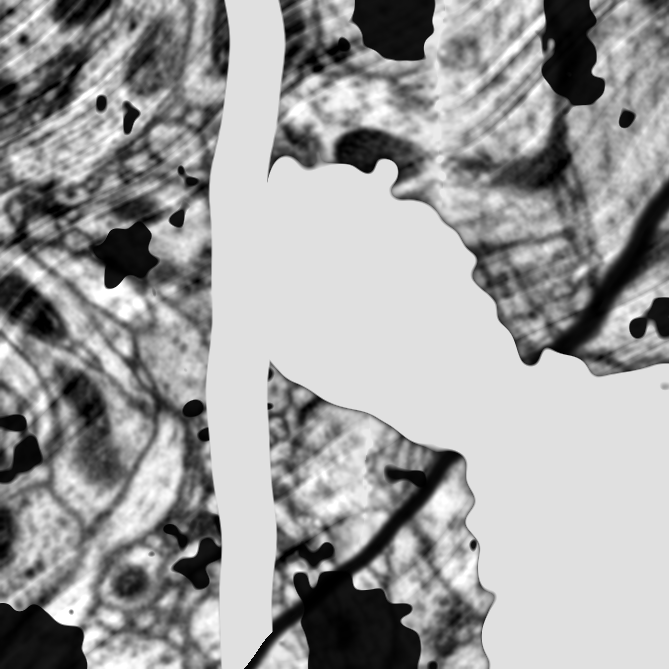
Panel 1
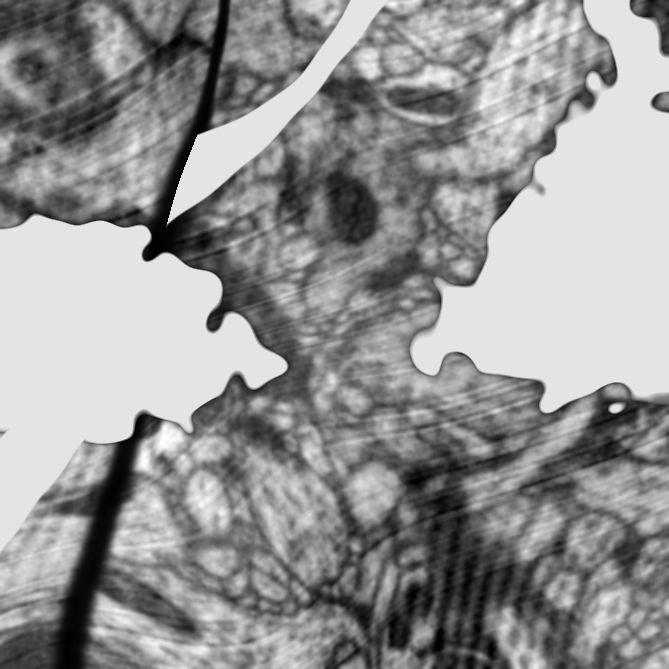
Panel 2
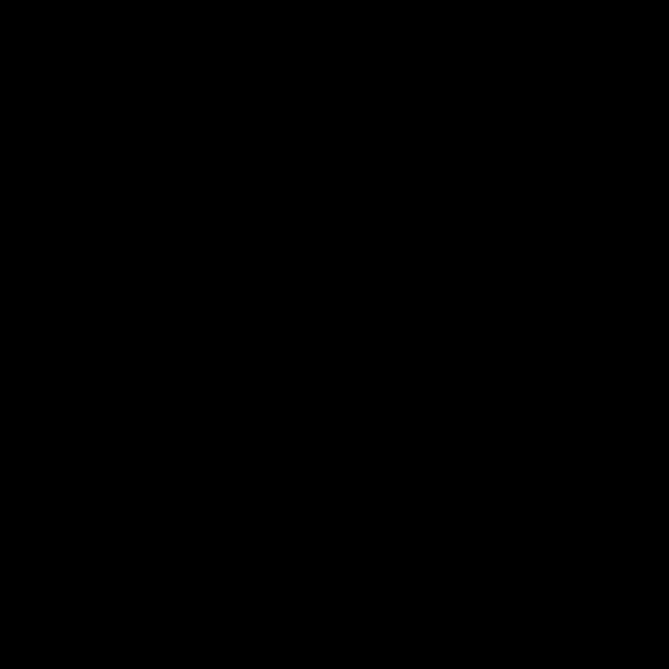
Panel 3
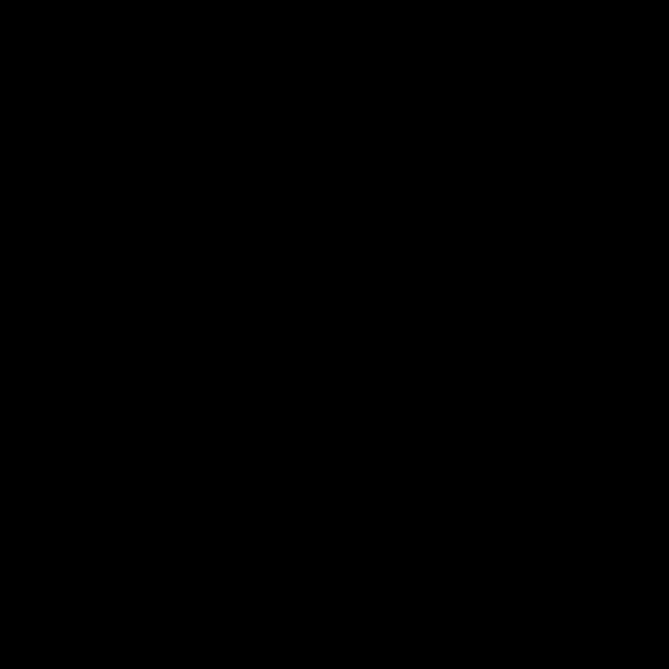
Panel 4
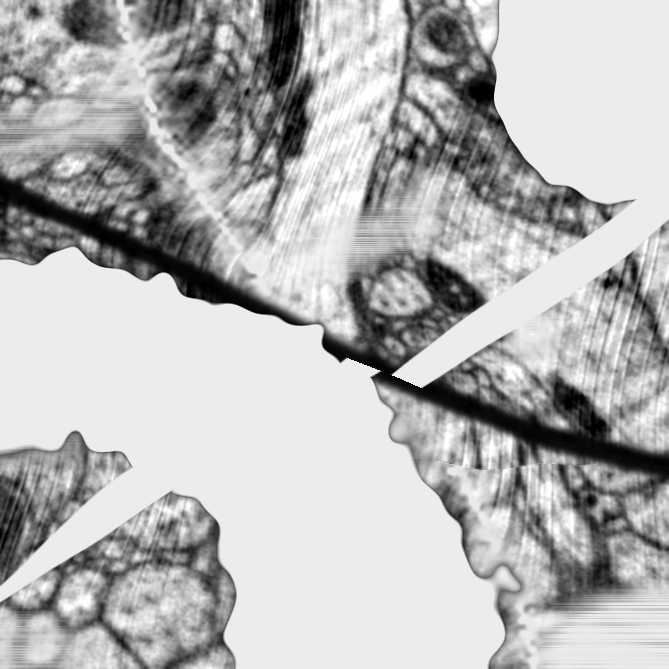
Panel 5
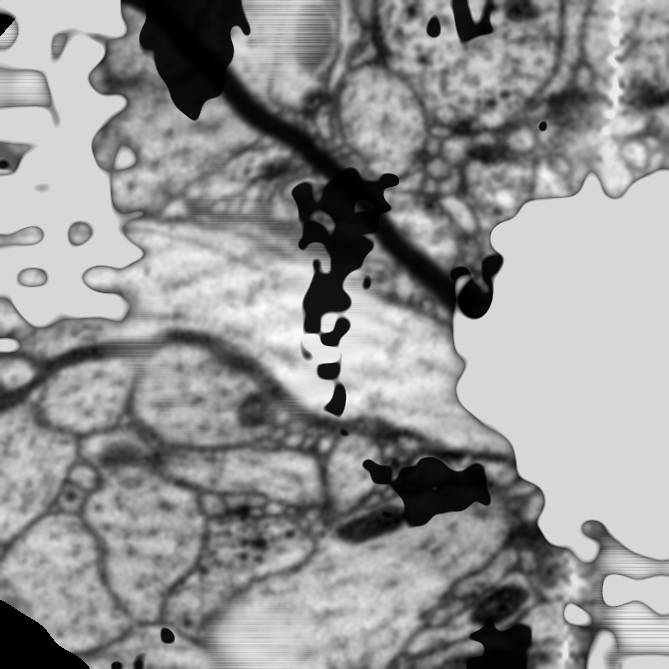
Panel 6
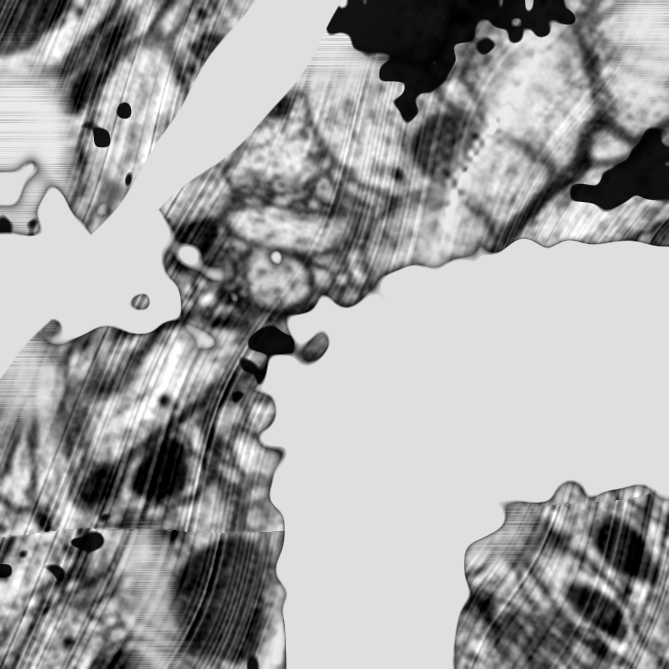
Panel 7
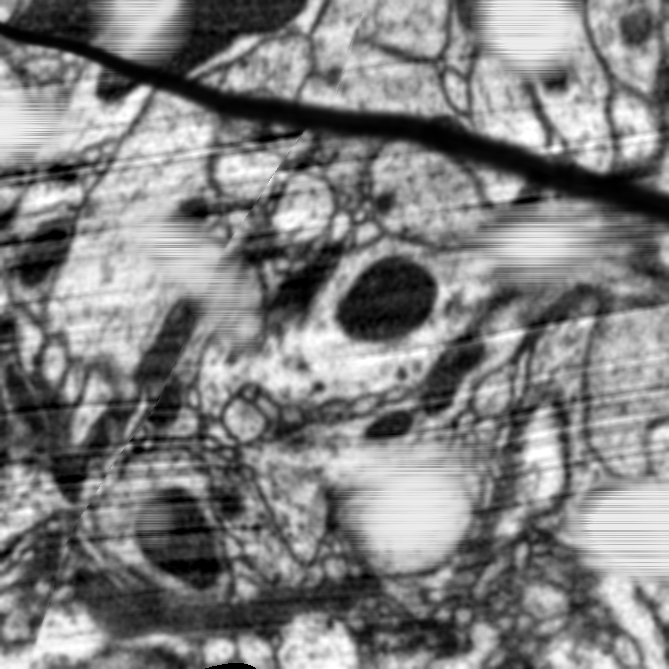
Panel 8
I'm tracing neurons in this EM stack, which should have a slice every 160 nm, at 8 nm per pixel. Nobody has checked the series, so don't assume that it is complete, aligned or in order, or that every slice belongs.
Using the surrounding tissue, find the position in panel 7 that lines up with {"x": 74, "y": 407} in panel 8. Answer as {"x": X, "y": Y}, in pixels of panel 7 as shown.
{"x": 62, "y": 447}

